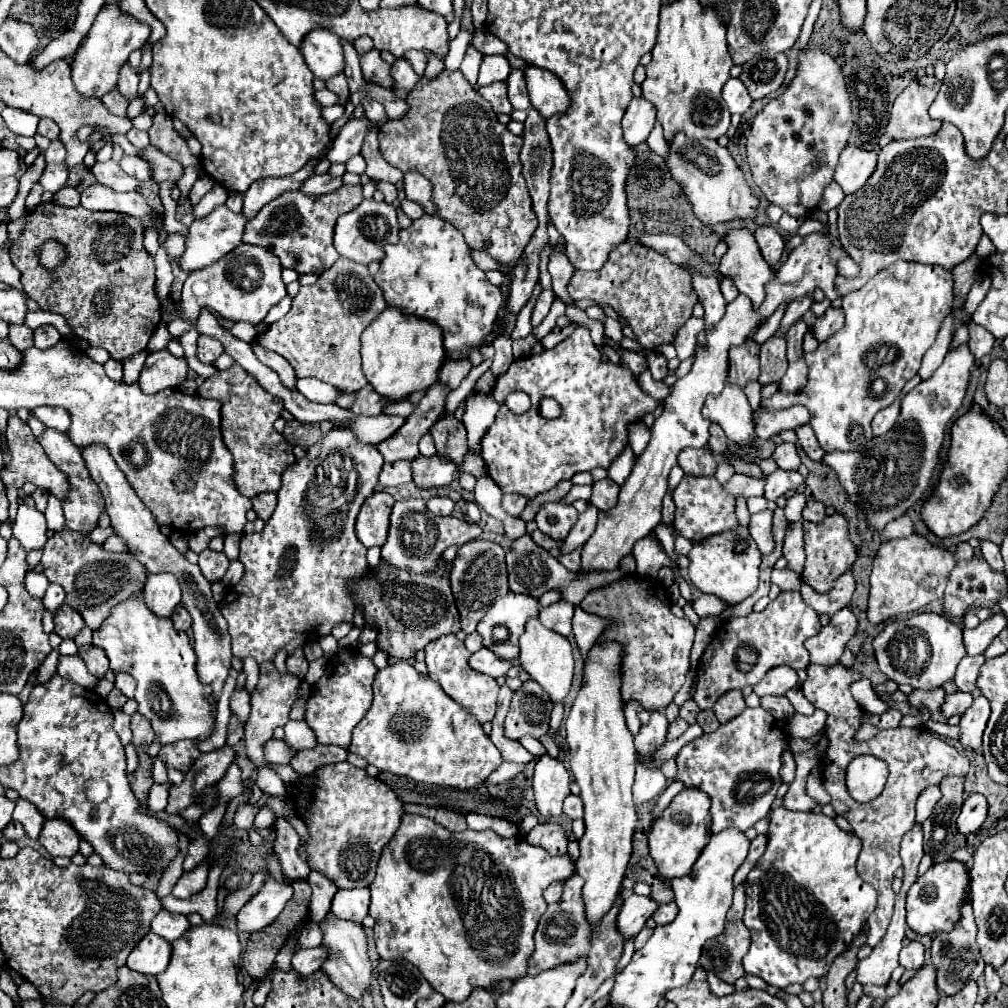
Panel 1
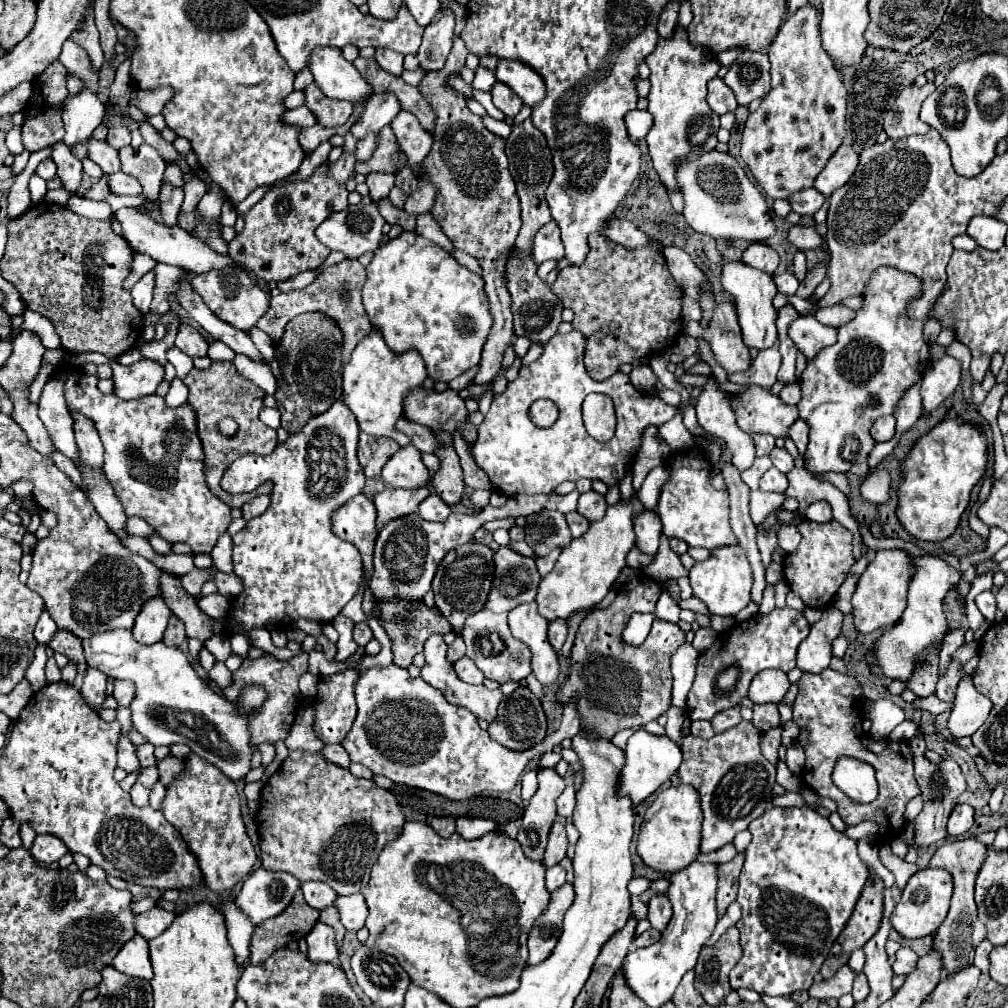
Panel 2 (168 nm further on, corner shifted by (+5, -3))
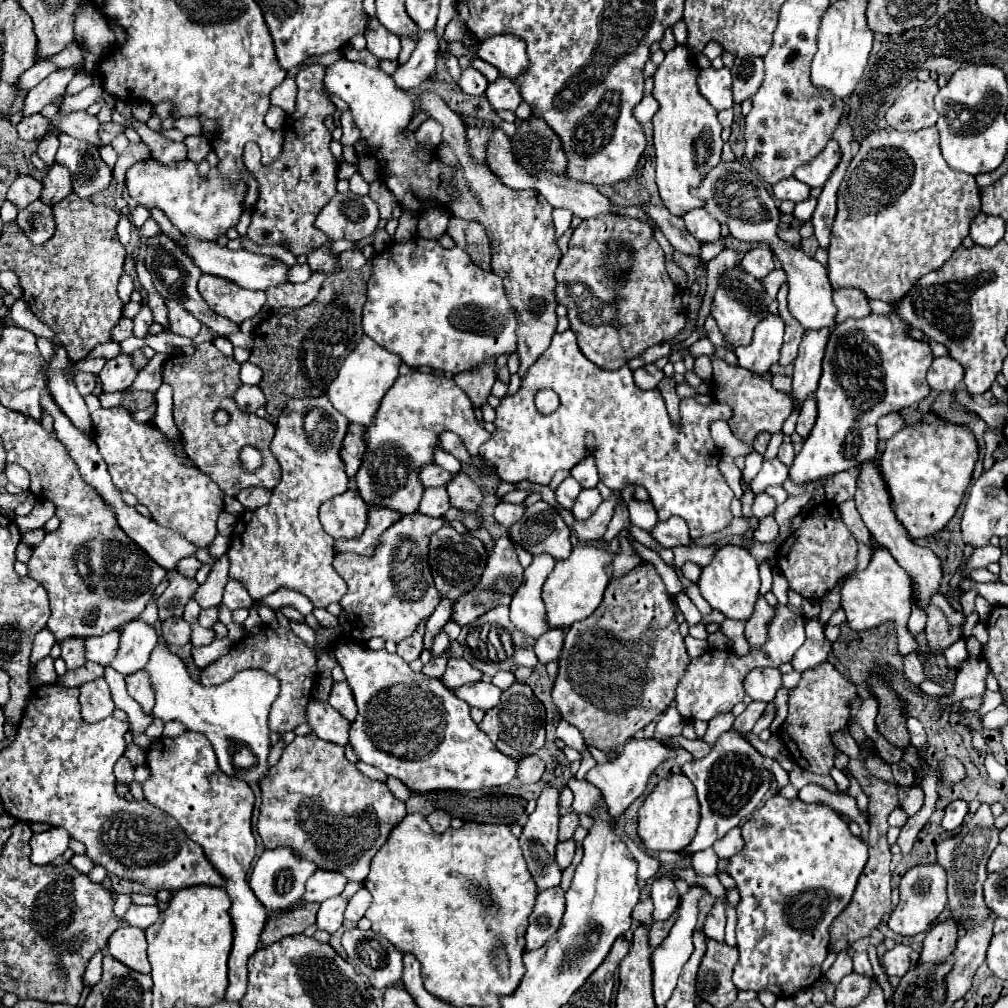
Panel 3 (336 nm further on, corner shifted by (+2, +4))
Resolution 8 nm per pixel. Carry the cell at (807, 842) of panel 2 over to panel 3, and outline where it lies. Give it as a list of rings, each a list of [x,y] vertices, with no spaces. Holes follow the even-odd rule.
[[[779,794],[769,798],[763,804],[763,808],[753,812],[753,816],[741,826],[741,832],[743,832],[743,838],[745,838],[745,848],[737,856],[733,856],[731,864],[729,864],[729,876],[735,878],[737,890],[741,894],[741,902],[737,906],[739,962],[737,962],[735,972],[733,972],[733,984],[739,990],[753,990],[753,992],[771,990],[775,996],[781,996],[781,998],[795,996],[795,992],[799,992],[801,988],[809,988],[811,984],[815,984],[821,978],[821,964],[823,964],[823,960],[827,956],[827,946],[829,946],[829,926],[845,910],[845,906],[851,902],[853,890],[857,886],[857,880],[859,880],[859,876],[861,876],[861,872],[863,872],[863,868],[867,864],[867,844],[859,836],[853,836],[849,832],[847,822],[833,808],[829,808],[825,804],[805,804],[799,798],[785,800]]]

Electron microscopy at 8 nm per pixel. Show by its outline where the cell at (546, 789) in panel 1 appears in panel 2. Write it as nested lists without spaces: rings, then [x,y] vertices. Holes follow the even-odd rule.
[[[554,769],[538,771],[538,791],[530,799],[524,811],[522,827],[518,831],[518,843],[528,859],[542,861],[548,845],[548,833],[556,821],[556,797],[564,791],[564,779]]]

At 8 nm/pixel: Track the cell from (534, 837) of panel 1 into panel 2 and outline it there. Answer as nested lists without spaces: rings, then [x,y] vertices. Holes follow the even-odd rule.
[[[556,821],[550,829],[550,841],[546,847],[546,855],[544,855],[544,863],[556,865],[566,857],[566,847],[568,847],[568,839],[566,839],[566,829],[560,821]]]

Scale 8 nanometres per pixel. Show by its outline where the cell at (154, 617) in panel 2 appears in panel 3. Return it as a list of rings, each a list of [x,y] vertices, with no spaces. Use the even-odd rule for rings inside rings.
[[[131,620],[129,624],[125,624],[125,628],[121,632],[119,654],[113,660],[111,668],[121,672],[123,676],[141,670],[147,664],[149,654],[155,648],[157,640],[159,640],[159,636],[157,636],[155,626],[151,626],[143,620]]]

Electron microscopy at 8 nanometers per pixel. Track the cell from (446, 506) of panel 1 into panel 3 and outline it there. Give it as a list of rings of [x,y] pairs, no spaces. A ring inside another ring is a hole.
[[[425,488],[423,492],[423,498],[421,498],[421,504],[419,504],[419,510],[427,516],[433,516],[433,518],[441,518],[445,516],[445,512],[451,508],[449,504],[449,496],[445,492],[445,488]]]

